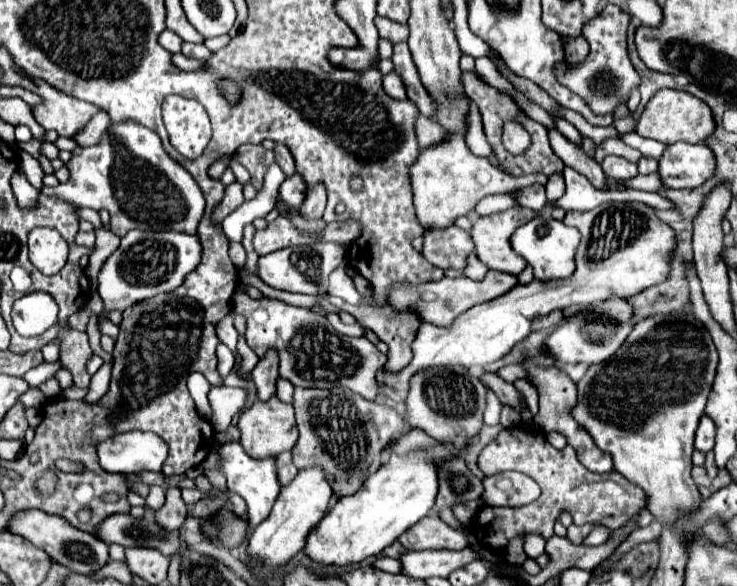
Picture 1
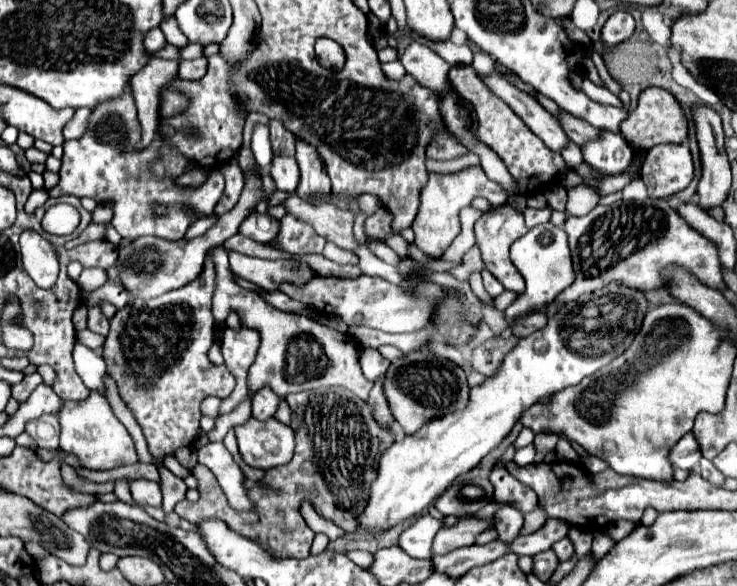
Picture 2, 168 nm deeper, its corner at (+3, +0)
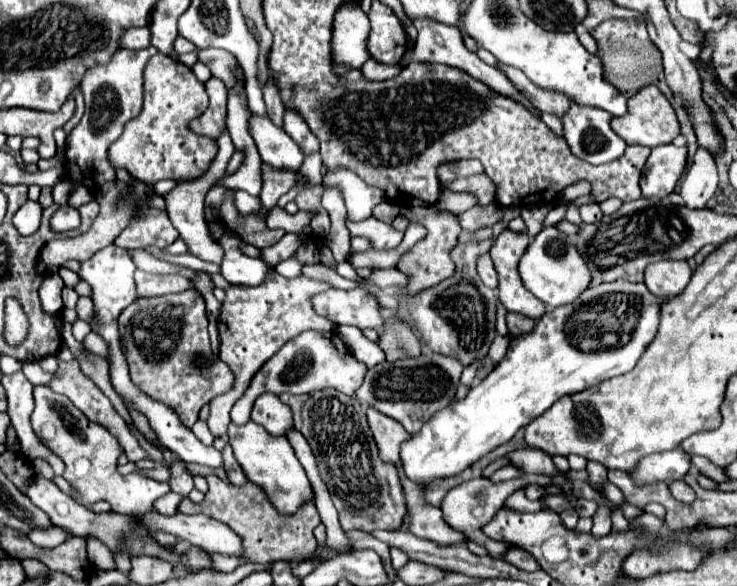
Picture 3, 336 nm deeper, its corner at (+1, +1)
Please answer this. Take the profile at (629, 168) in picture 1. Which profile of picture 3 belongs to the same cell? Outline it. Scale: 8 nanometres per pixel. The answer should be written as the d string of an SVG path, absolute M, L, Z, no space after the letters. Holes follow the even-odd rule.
M575 101L569 103L569 109L561 117L561 121L563 121L563 137L565 137L567 145L571 147L571 151L575 153L575 157L579 157L591 165L601 165L607 161L615 161L615 157L621 157L621 153L623 153L623 149L627 149L627 145L623 145L621 137L615 135L615 131L611 129L611 119L613 119L613 115L603 109L585 107Z

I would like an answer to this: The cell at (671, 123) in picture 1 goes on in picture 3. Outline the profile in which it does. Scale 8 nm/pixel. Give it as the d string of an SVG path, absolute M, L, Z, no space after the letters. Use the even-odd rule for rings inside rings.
M647 85L639 89L633 97L627 99L627 113L621 117L613 117L611 129L627 143L627 145L642 145L657 147L671 143L679 135L679 121L675 117L673 107L665 99L665 95L655 87Z

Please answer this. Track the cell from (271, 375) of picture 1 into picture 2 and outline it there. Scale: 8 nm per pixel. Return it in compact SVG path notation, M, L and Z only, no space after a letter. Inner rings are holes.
M263 386L263 388L257 390L257 392L253 394L253 398L251 398L253 416L255 416L255 418L261 418L261 420L267 420L269 416L275 414L277 402L279 402L279 396L277 396L269 386Z

